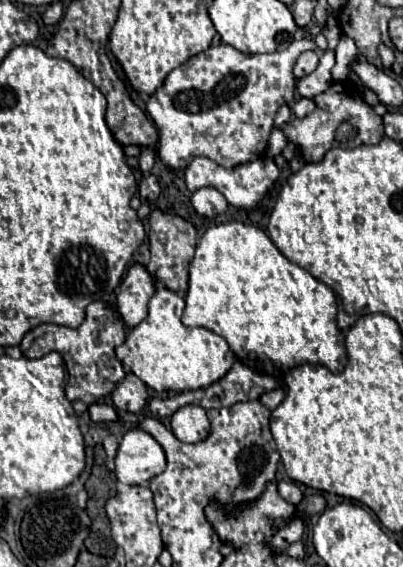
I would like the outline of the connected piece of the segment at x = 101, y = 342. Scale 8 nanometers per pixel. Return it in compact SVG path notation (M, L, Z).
M92 302L86 310L86 320L78 328L66 328L58 324L40 324L24 336L24 340L20 342L20 348L26 358L42 358L56 350L64 358L64 364L68 370L66 398L70 402L82 400L84 404L94 404L96 400L112 394L112 390L126 376L114 352L116 346L124 342L124 338L126 338L126 328L120 314L104 302Z

